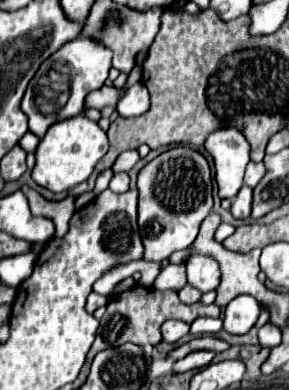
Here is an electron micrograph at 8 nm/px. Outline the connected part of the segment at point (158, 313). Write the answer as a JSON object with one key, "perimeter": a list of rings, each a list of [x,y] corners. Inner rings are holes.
{"perimeter":[[[135,286],[127,292],[121,292],[117,296],[113,296],[107,304],[107,310],[101,318],[101,326],[97,330],[97,338],[89,350],[89,358],[93,358],[99,350],[111,348],[111,346],[119,346],[125,342],[133,342],[133,344],[159,344],[161,342],[161,324],[171,318],[183,320],[187,324],[191,324],[195,318],[199,316],[211,316],[211,318],[219,318],[221,308],[217,304],[209,304],[203,306],[201,302],[195,304],[183,304],[177,296],[177,290],[153,290],[153,288],[145,288],[145,286]]]}

